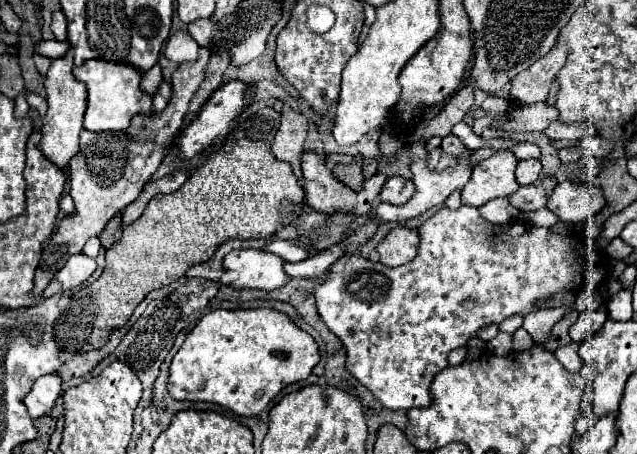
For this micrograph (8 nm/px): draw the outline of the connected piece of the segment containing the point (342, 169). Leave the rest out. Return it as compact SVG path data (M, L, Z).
M355 160L351 164L337 164L333 168L333 176L343 182L345 186L349 186L351 190L359 190L361 184L363 184L363 174L361 174L361 166L363 162L361 160Z

